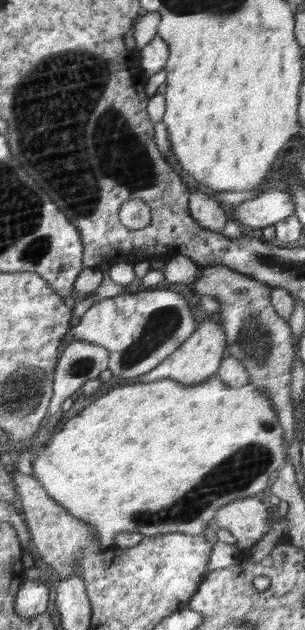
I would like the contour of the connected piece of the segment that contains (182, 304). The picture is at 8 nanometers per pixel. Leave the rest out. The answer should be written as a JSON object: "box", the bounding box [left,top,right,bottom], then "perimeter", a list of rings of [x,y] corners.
{"box":[72,289,197,379],"perimeter":[[[150,289],[118,294],[96,301],[72,329],[72,339],[100,344],[111,351],[112,377],[132,379],[160,366],[197,331],[188,302],[170,289]]]}

